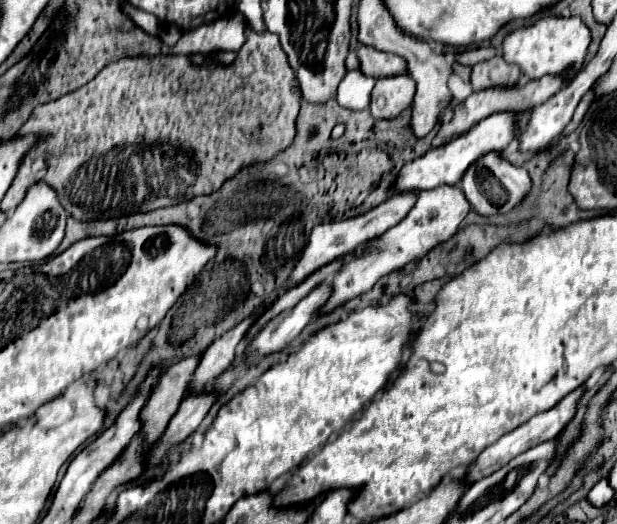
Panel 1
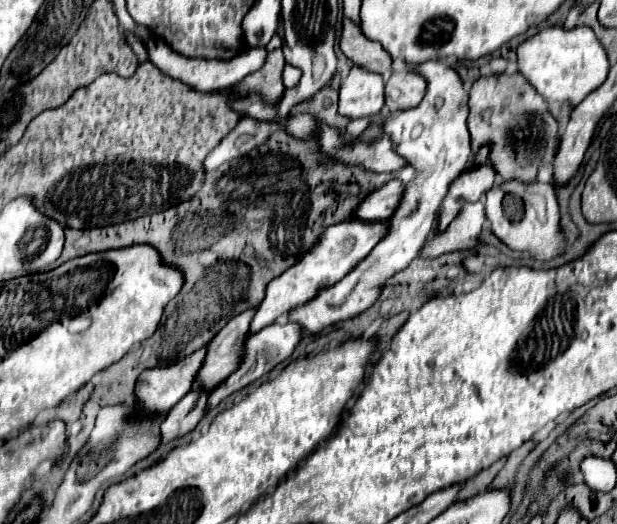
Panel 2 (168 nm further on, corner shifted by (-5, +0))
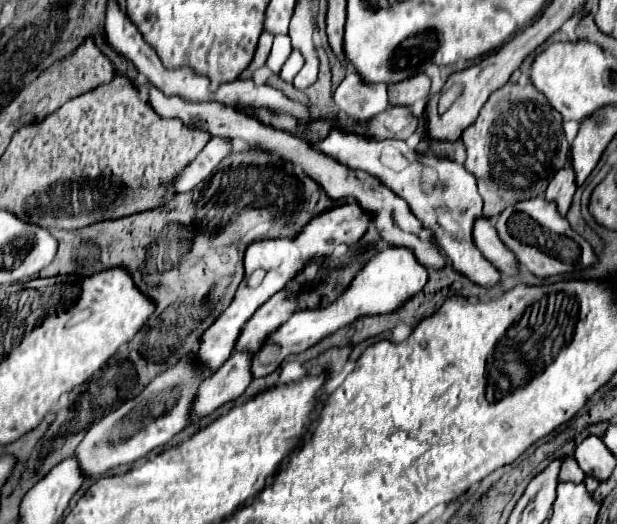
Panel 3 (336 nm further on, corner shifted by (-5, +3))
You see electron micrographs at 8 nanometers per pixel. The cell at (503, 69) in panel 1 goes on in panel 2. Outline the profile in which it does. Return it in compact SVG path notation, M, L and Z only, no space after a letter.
M499 73L489 77L479 77L469 93L469 119L467 127L471 133L471 147L473 151L479 145L491 145L489 163L495 171L507 179L517 179L523 183L535 181L539 165L553 159L557 151L557 121L549 113L547 103L535 87L521 75L521 73Z

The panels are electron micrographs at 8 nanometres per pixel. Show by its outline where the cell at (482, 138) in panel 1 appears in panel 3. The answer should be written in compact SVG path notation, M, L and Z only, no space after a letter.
M343 204L335 206L319 216L315 216L295 238L271 238L253 242L245 252L245 278L237 288L233 302L221 312L221 316L203 332L199 360L203 360L205 368L219 368L235 348L235 340L239 338L243 324L255 314L259 306L263 306L275 292L287 288L307 266L323 262L331 256L331 242L333 244L355 244L367 232L371 224L371 216L359 208L359 204Z

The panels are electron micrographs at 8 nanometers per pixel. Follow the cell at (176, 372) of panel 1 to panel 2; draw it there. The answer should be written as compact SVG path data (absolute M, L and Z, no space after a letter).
M253 309L235 315L207 345L207 359L195 377L193 391L207 395L211 387L221 383L231 371L235 371L243 343L247 339L247 329L253 319Z

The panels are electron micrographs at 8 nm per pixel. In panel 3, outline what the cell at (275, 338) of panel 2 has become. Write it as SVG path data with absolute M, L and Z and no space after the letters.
M389 246L379 250L351 280L349 288L329 306L317 310L297 310L287 324L283 324L275 336L269 336L263 348L253 356L253 376L267 376L277 370L277 366L291 354L301 354L307 348L315 346L325 336L335 334L339 328L353 324L363 316L379 316L397 312L407 300L427 284L427 268L415 260L415 254L409 248Z

